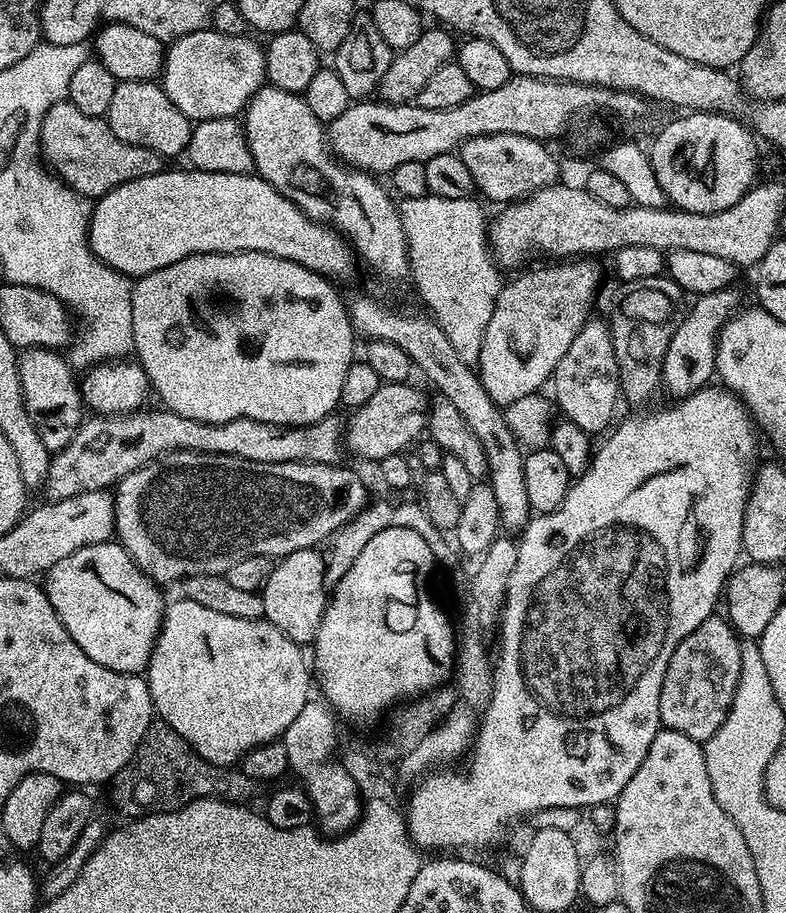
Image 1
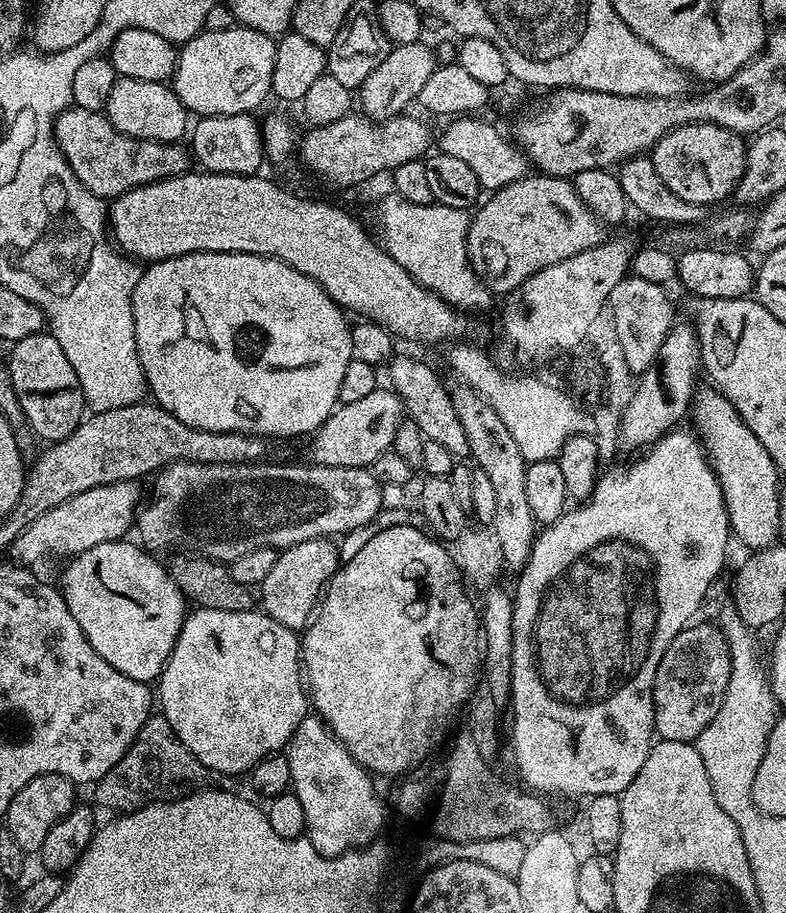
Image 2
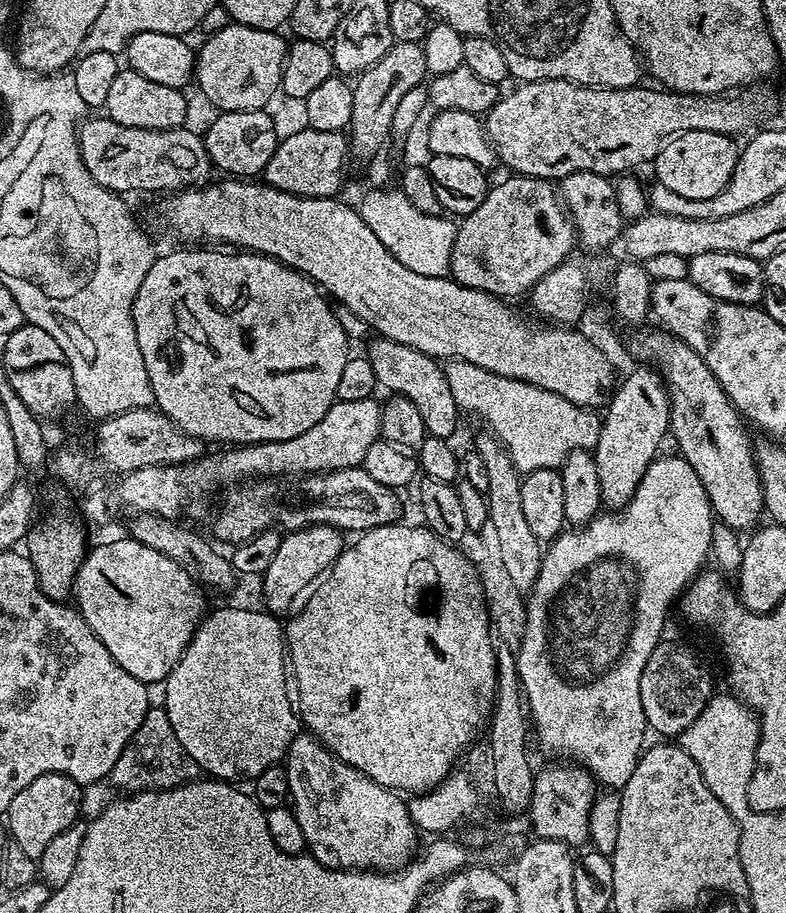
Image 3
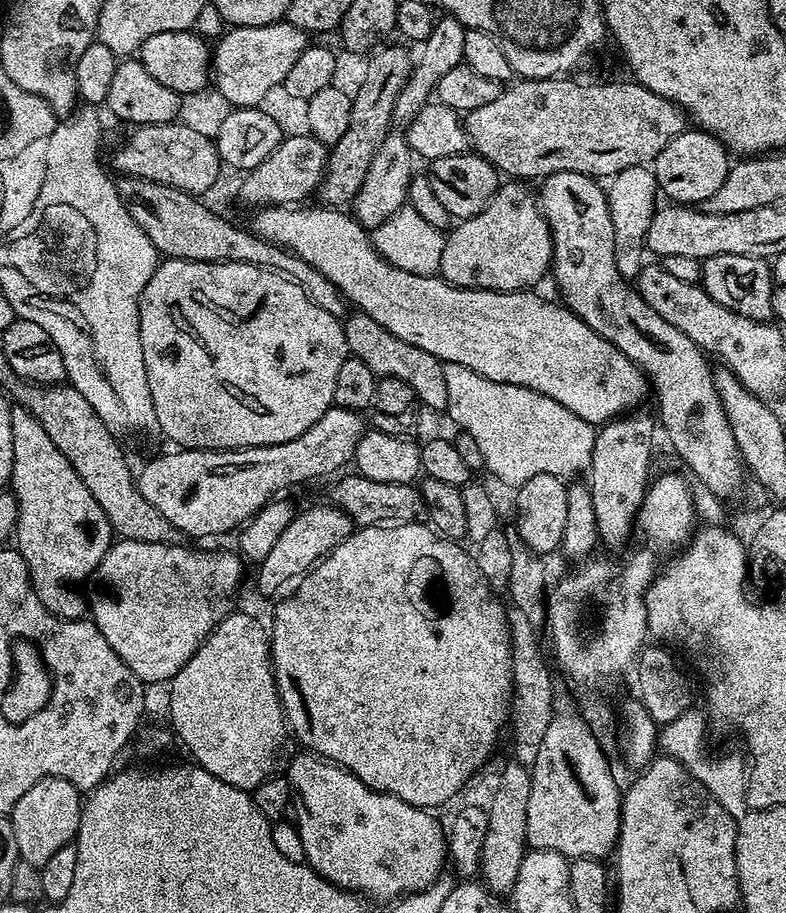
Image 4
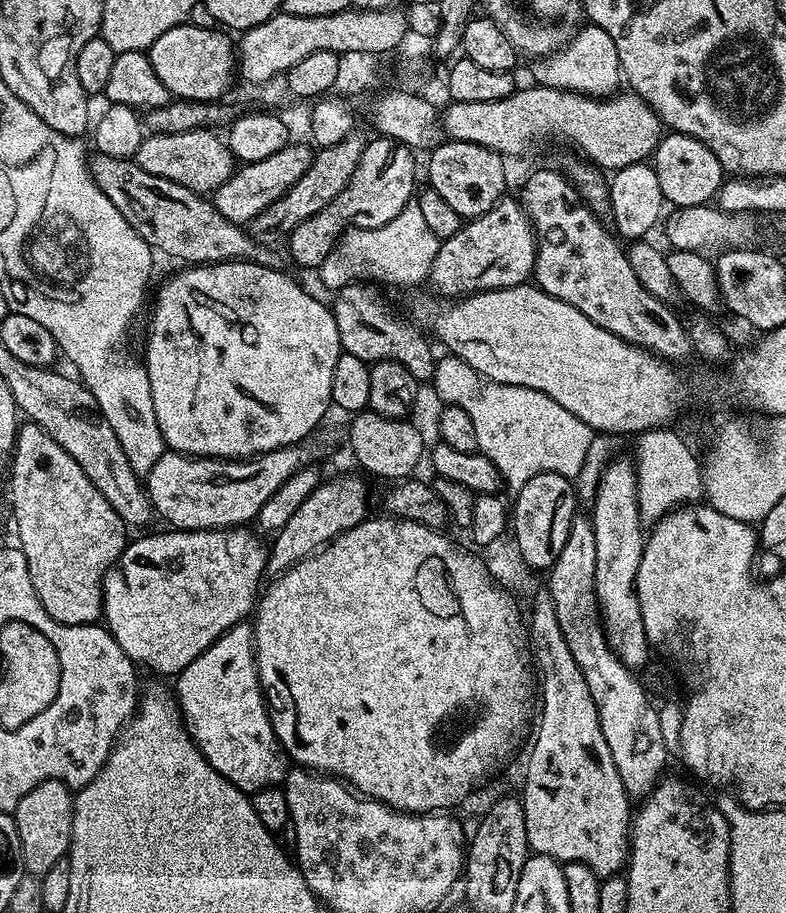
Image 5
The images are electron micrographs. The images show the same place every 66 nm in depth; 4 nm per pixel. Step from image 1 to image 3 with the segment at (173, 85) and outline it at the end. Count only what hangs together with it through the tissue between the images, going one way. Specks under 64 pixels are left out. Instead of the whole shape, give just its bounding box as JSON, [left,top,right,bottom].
[194,22,288,112]

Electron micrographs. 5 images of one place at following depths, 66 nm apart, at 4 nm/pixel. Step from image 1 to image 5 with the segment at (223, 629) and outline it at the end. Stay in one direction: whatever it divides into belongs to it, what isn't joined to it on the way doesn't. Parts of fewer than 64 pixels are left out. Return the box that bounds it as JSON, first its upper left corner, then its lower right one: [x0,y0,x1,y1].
[174,622,290,794]

